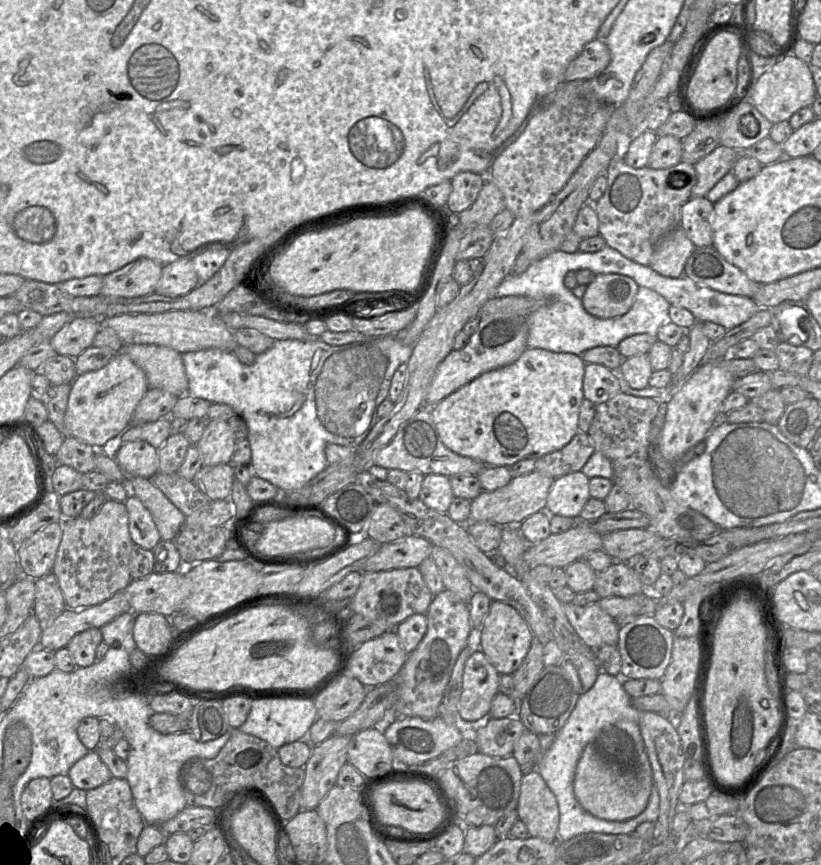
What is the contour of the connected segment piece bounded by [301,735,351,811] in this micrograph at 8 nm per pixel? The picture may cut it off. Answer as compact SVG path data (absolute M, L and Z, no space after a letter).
M331 735L312 747L310 758L303 767L305 779L301 789L301 811L315 810L336 784L341 767L347 763L351 736Z

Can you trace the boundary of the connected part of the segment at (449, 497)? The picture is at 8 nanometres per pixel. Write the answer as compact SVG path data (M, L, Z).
M437 474L425 475L418 498L429 508L447 513L454 498L449 477Z

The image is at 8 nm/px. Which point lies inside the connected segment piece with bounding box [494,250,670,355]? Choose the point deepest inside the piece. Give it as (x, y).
(561, 325)

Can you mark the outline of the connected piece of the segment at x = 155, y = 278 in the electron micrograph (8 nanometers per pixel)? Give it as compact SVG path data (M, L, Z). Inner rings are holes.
M139 258L103 276L100 295L140 297L156 291L163 266L149 258Z

